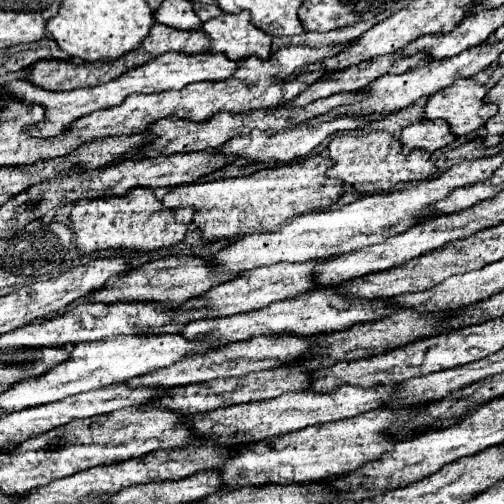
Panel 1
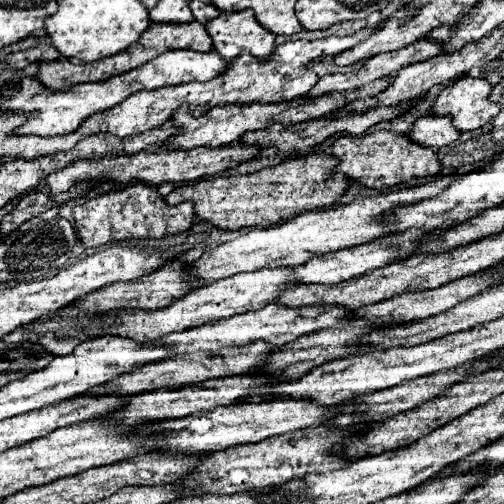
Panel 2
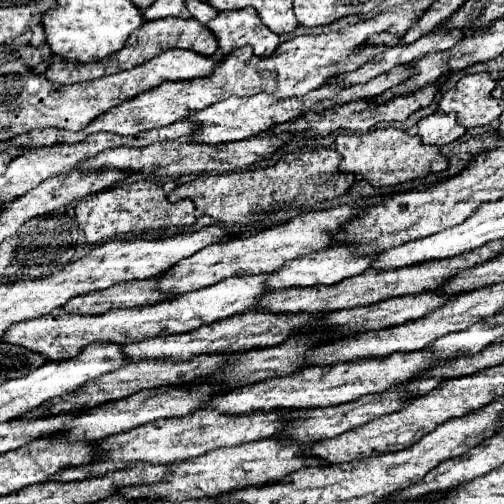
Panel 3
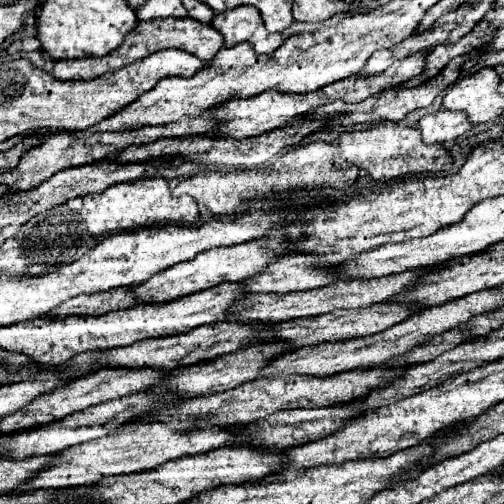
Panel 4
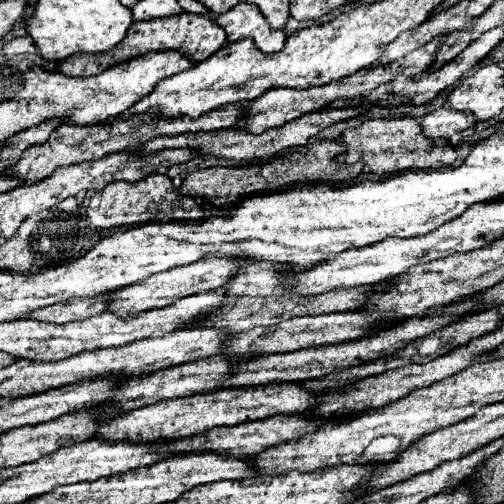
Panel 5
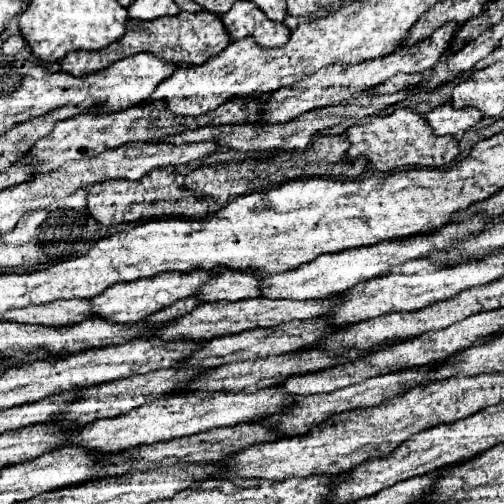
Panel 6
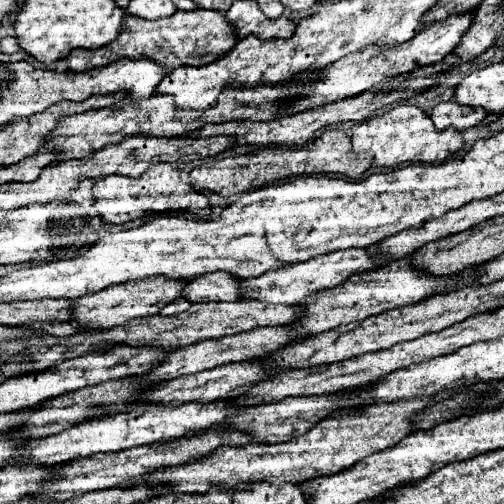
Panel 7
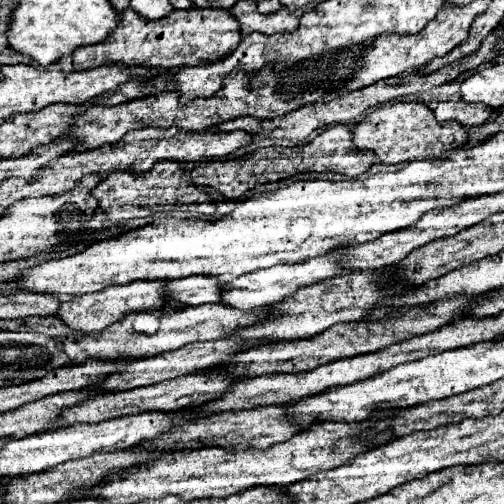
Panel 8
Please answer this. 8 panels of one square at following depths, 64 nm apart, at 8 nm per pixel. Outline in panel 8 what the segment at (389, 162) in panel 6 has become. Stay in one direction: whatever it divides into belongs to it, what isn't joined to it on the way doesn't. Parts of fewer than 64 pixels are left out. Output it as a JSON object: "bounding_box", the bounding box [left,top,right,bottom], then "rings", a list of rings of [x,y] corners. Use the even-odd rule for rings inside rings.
{"bounding_box":[354,102,468,164],"rings":[[[394,102],[386,104],[354,126],[354,146],[358,150],[372,150],[384,164],[400,164],[412,160],[426,160],[448,150],[460,148],[468,142],[468,134],[460,124],[436,124],[432,110],[422,102]]]}

